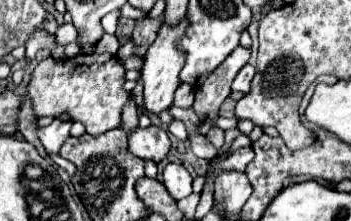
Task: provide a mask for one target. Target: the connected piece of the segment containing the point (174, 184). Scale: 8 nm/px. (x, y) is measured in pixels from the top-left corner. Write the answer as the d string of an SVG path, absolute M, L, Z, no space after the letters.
M167 164L165 170L163 170L163 184L167 188L167 192L179 200L179 198L185 198L189 196L193 190L191 190L191 182L193 182L193 176L189 174L189 170L183 166L183 164Z

